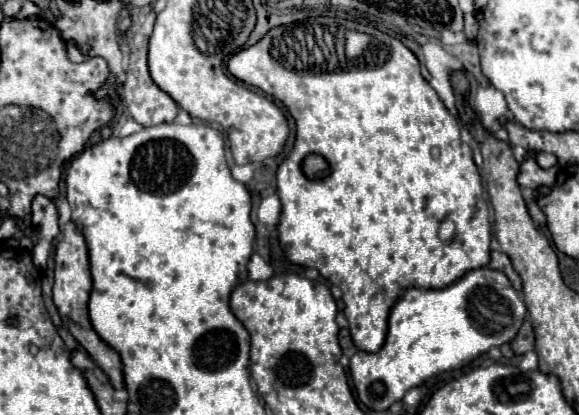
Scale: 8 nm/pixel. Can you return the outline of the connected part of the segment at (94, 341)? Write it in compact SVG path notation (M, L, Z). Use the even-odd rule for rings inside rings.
M68 222L62 230L62 240L56 246L56 268L54 268L54 304L62 316L62 324L70 330L70 334L78 340L78 344L90 354L90 358L100 364L100 368L104 368L104 372L108 374L108 378L112 380L112 386L116 390L124 388L124 374L122 374L122 362L120 362L120 354L110 348L92 328L90 320L88 320L88 296L92 290L92 276L90 276L90 262L88 262L88 250L86 250L86 242L84 236L78 232L78 228L74 226L74 222Z

